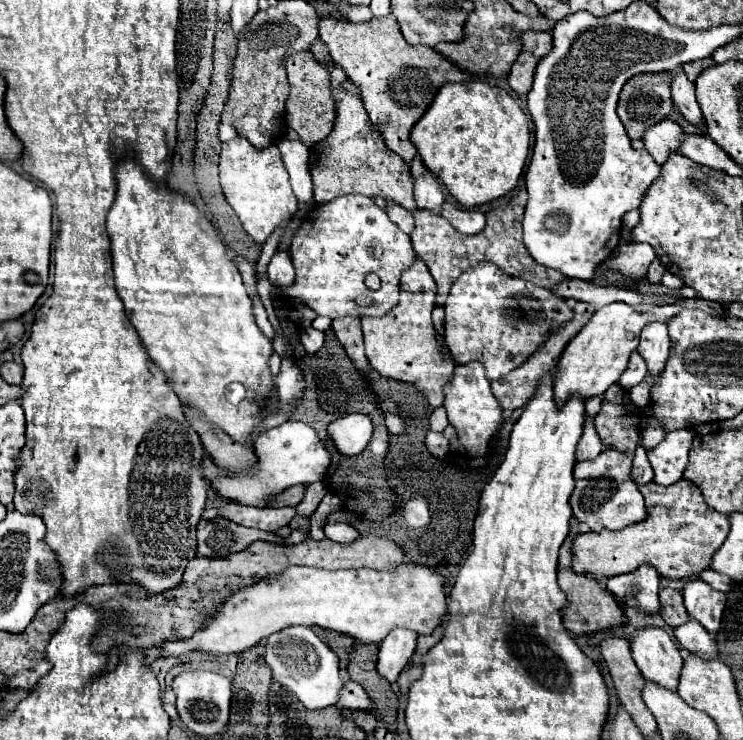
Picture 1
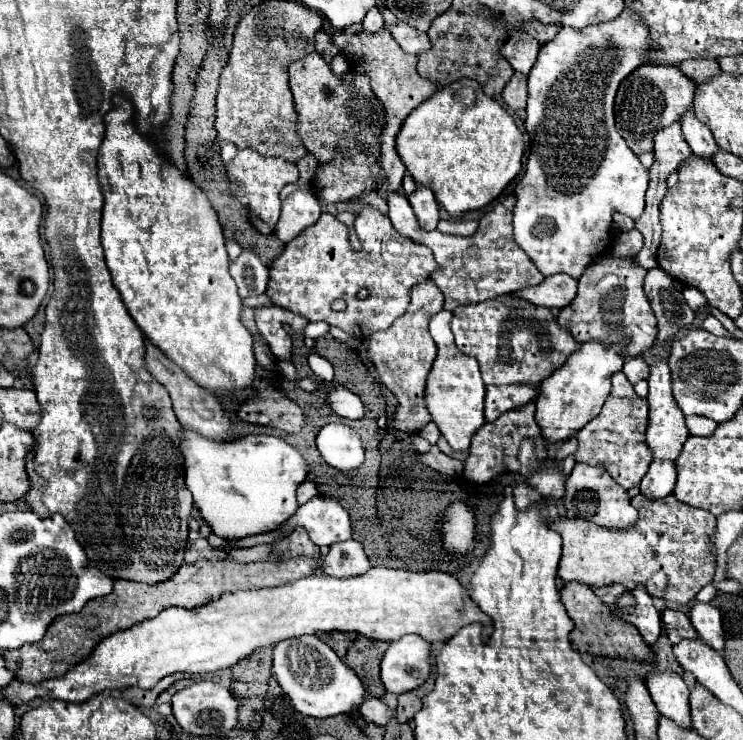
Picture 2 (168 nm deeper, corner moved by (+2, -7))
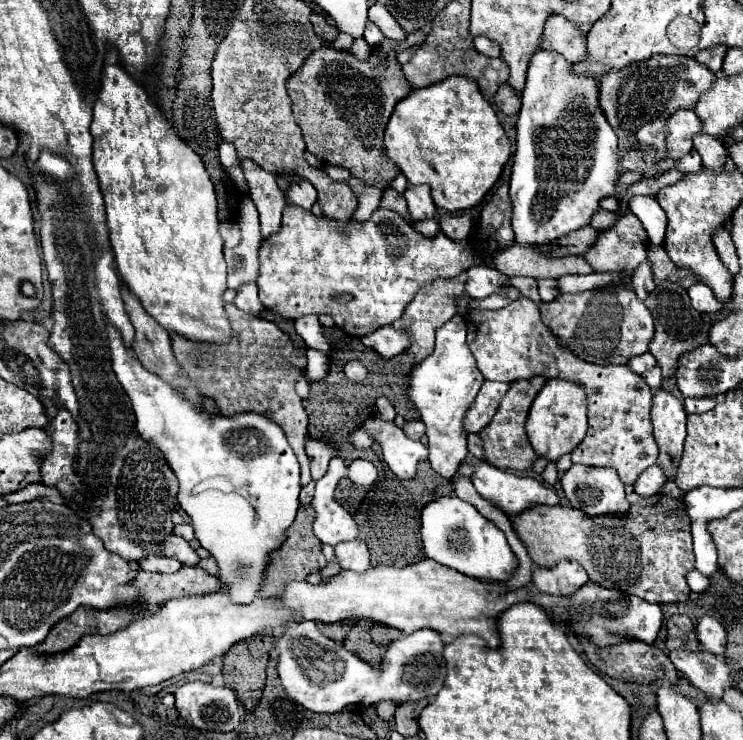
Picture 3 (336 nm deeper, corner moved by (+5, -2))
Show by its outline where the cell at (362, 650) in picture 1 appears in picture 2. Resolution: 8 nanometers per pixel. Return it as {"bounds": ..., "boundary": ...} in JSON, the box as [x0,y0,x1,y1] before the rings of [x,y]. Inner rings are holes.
{"bounds":[345,636,389,698],"boundary":[[[359,636],[349,646],[347,656],[345,656],[345,664],[351,670],[355,670],[355,674],[361,678],[367,694],[371,694],[375,698],[385,696],[383,682],[379,680],[379,664],[381,664],[381,658],[383,658],[387,646],[389,646],[389,642],[379,642],[379,640]]]}

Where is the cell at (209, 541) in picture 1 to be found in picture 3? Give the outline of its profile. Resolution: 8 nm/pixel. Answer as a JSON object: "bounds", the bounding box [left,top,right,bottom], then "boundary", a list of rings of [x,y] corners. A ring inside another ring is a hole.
{"bounds":[162,535,198,565],"boundary":[[[168,535],[162,543],[162,553],[168,557],[176,557],[178,561],[182,561],[184,565],[196,565],[198,563],[198,555],[196,551],[188,545],[188,541],[184,541],[182,537],[176,535]]]}

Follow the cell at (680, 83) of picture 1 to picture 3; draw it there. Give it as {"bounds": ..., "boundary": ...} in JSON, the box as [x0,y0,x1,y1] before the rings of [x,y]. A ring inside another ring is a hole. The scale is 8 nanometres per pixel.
{"bounds":[694,133,726,171],"boundary":[[[698,133],[694,137],[694,149],[700,153],[702,161],[704,161],[704,167],[712,169],[712,171],[722,171],[724,169],[724,161],[726,161],[726,147],[714,139],[714,137],[708,137],[706,133]]]}

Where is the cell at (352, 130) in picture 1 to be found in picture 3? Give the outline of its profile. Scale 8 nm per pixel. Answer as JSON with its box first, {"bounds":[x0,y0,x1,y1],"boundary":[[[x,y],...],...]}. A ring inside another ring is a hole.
{"bounds":[324,165,350,183],"boundary":[[[326,165],[324,171],[326,171],[328,177],[334,179],[334,181],[342,181],[342,183],[346,183],[346,181],[350,179],[350,171],[344,171],[344,169],[338,167],[338,165]]]}

